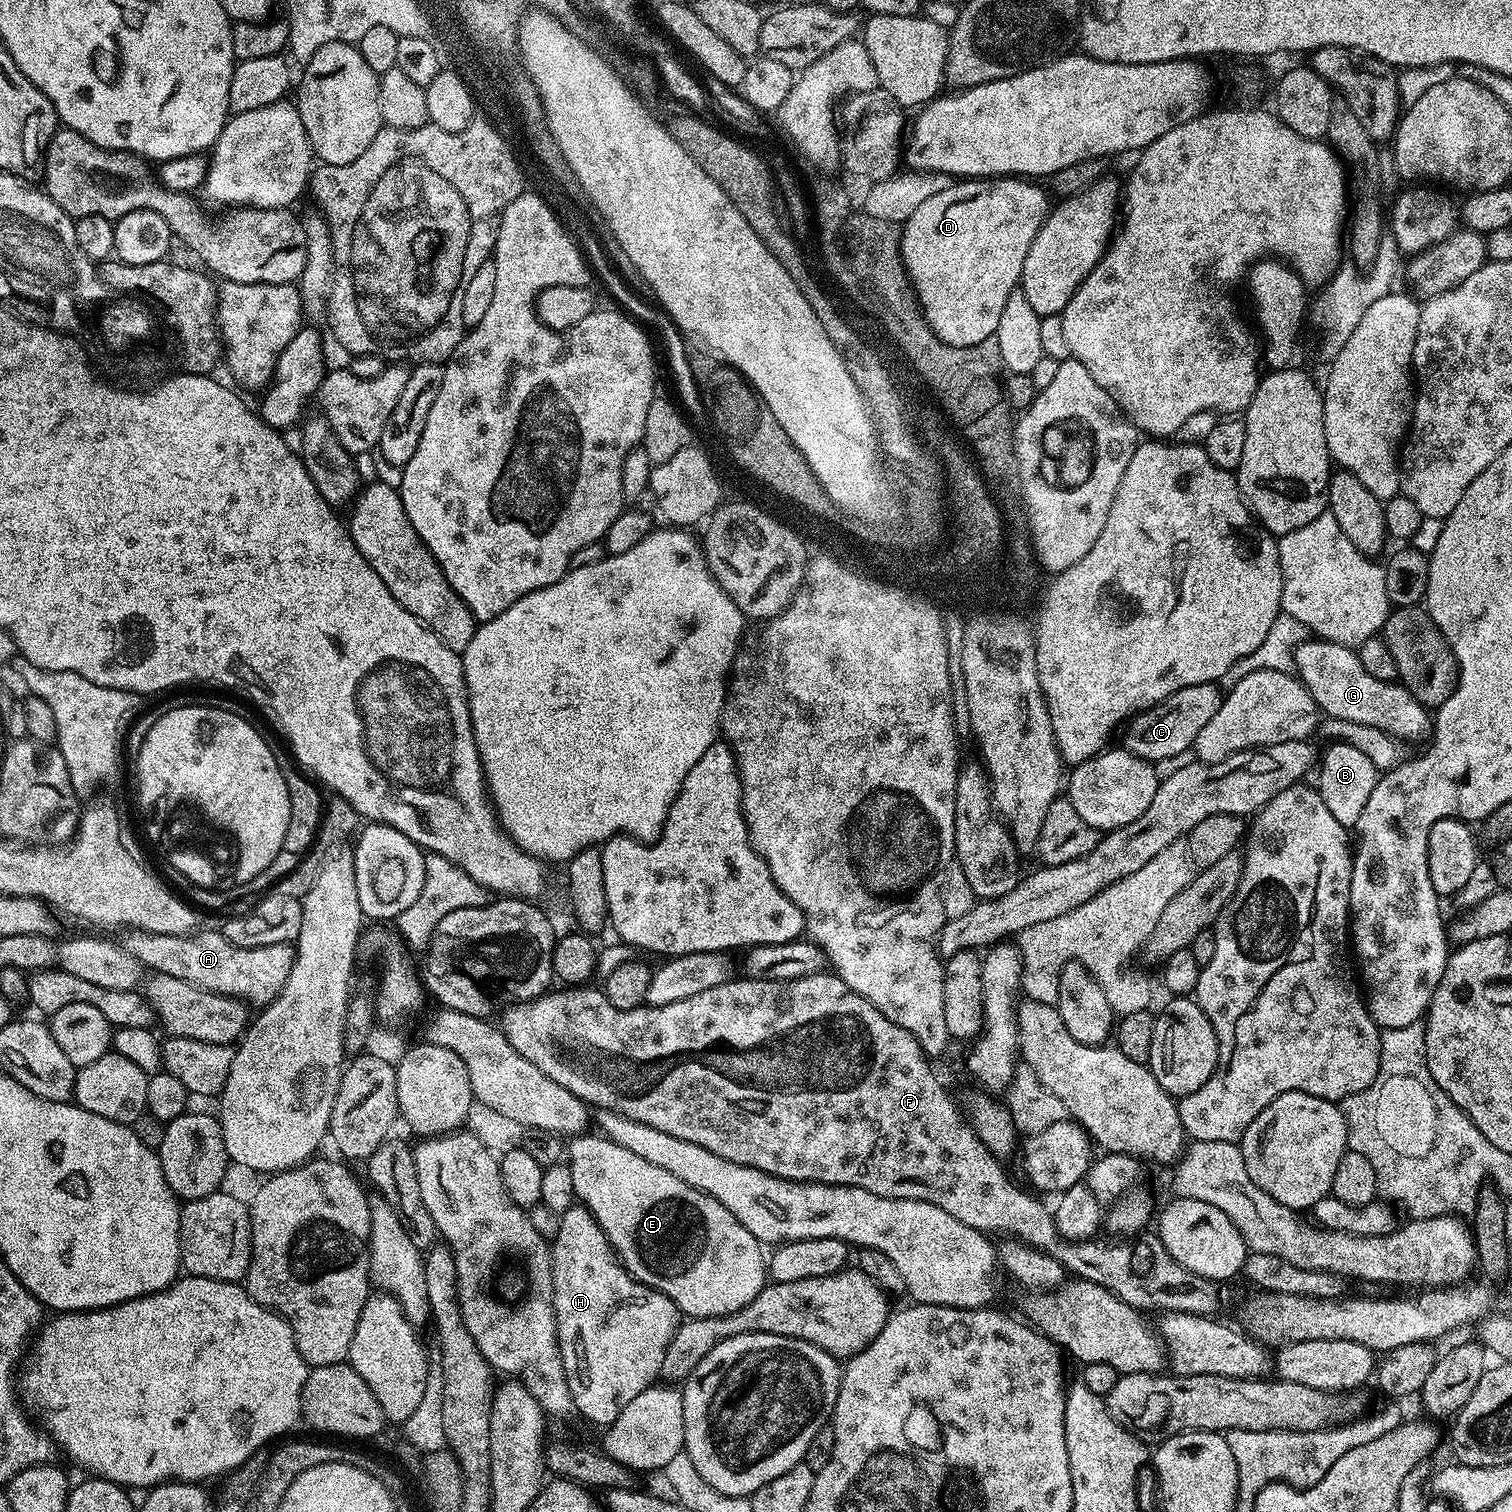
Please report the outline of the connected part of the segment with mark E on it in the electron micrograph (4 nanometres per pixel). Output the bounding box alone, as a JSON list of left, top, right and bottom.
[566,1134,770,1318]

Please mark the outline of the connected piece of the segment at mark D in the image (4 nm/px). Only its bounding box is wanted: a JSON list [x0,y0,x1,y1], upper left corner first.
[900,178,1050,347]

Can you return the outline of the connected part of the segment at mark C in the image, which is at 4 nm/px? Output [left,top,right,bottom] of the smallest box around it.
[1123,683,1221,762]

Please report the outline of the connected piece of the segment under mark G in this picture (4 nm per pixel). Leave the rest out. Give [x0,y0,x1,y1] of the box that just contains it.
[1293,638,1434,742]

